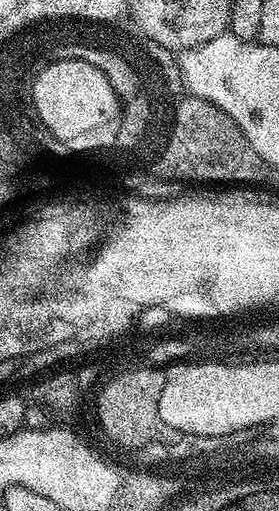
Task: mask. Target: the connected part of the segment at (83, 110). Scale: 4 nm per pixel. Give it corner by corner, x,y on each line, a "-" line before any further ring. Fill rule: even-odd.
79,59
60,61
56,68
48,67
45,77
40,78
40,84
33,90
33,100
44,126
56,138
62,136
70,138
76,132
88,132
95,130
97,126
106,126
113,123
122,112
122,101
116,95
114,86
107,80
106,74
97,66

